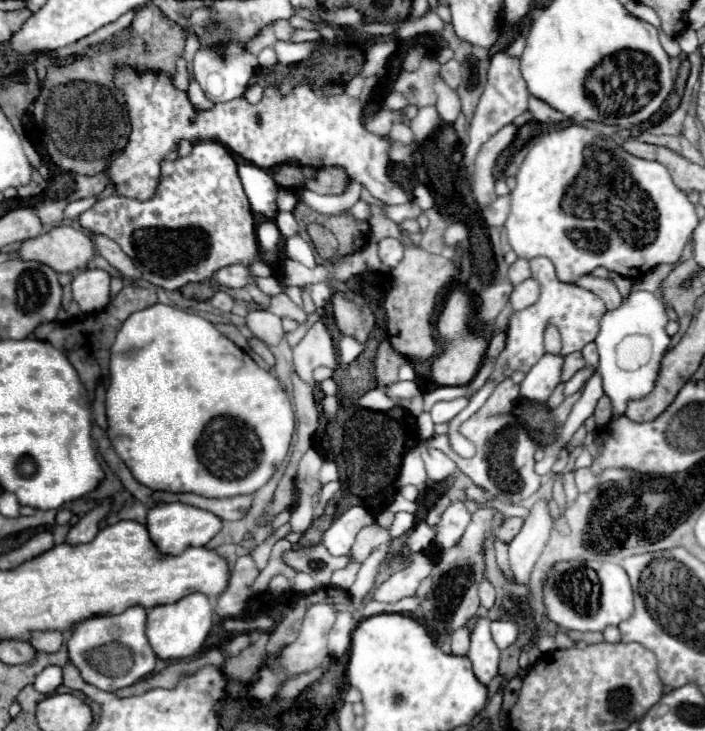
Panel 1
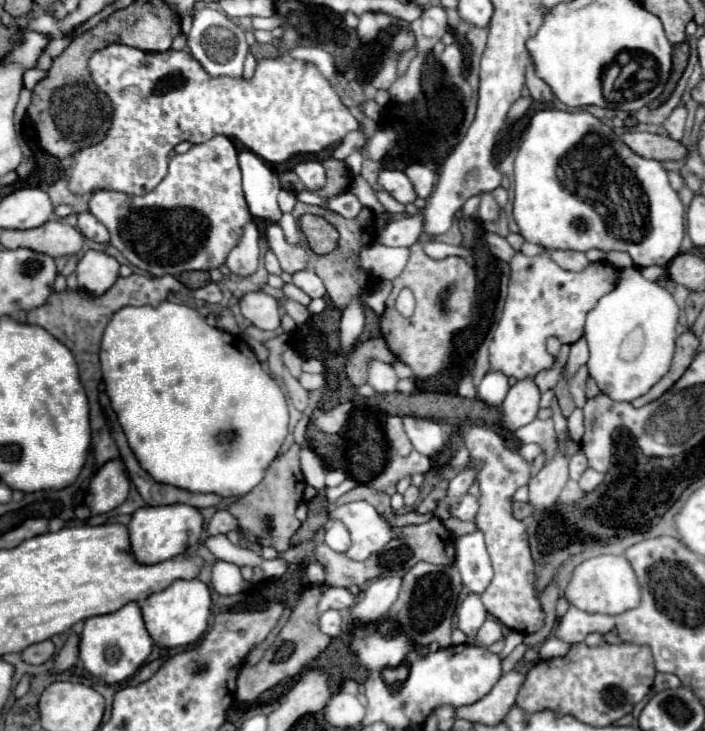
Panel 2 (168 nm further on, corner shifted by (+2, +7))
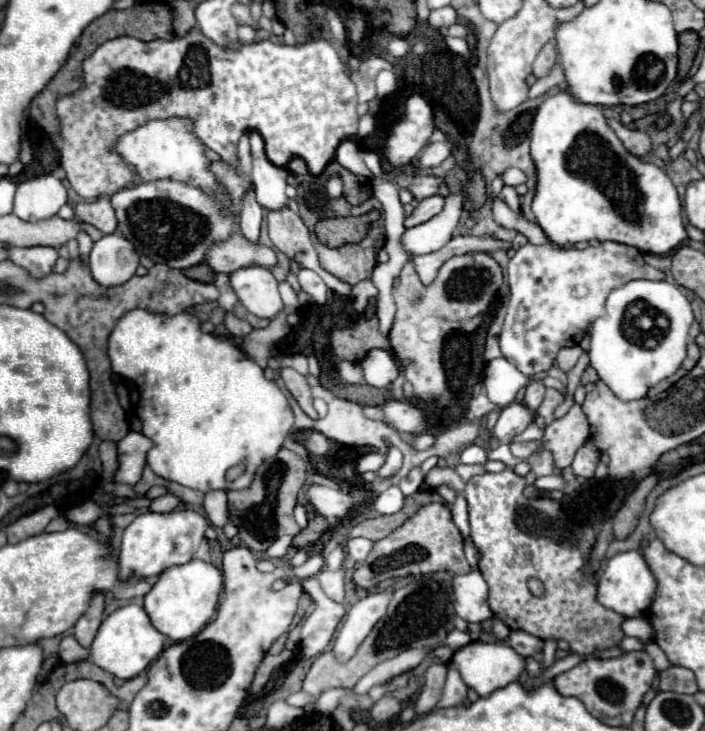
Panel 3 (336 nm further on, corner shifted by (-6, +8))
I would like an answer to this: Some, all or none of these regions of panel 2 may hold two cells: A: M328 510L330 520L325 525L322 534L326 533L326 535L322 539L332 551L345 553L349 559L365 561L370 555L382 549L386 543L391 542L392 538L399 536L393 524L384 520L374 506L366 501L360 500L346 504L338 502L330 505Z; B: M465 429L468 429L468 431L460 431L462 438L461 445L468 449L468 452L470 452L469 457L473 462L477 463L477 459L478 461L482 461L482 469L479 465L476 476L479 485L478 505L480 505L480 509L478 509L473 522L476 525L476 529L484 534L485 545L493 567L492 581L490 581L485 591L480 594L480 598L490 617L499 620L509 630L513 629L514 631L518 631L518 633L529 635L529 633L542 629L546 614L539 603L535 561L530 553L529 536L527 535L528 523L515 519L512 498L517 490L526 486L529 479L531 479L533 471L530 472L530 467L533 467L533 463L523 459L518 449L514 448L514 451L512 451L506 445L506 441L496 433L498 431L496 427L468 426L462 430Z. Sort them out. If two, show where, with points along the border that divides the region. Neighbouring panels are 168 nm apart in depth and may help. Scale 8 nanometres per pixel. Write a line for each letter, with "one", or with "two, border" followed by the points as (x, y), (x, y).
A: two, border (330, 519), (339, 520), (349, 533), (350, 545), (345, 552)
B: one

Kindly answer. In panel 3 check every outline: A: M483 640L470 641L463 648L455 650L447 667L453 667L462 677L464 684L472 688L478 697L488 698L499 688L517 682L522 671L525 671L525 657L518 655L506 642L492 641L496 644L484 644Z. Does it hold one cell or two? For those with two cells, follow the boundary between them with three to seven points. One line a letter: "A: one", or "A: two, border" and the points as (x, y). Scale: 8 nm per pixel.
A: one

